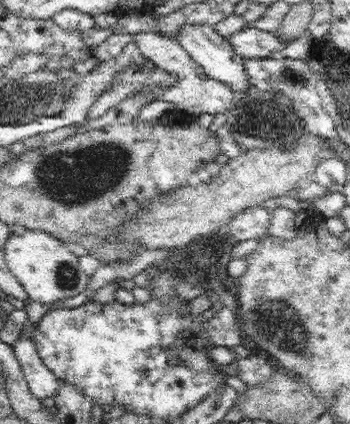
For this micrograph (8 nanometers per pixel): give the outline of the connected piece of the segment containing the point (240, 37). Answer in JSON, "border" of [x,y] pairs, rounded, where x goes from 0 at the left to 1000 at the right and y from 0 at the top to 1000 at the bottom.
{"border":[[[720,61],[666,78],[646,99],[657,104],[669,125],[697,139],[766,137],[780,118],[806,118],[814,108],[783,78],[737,71]]]}

